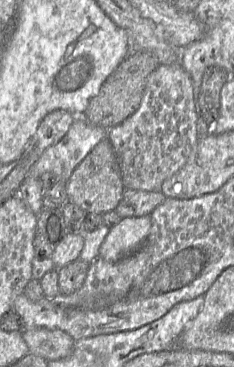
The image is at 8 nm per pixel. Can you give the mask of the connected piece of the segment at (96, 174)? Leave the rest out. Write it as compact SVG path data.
M108 139L100 141L86 155L66 182L67 201L85 212L96 214L115 210L122 198L124 189L119 162Z

